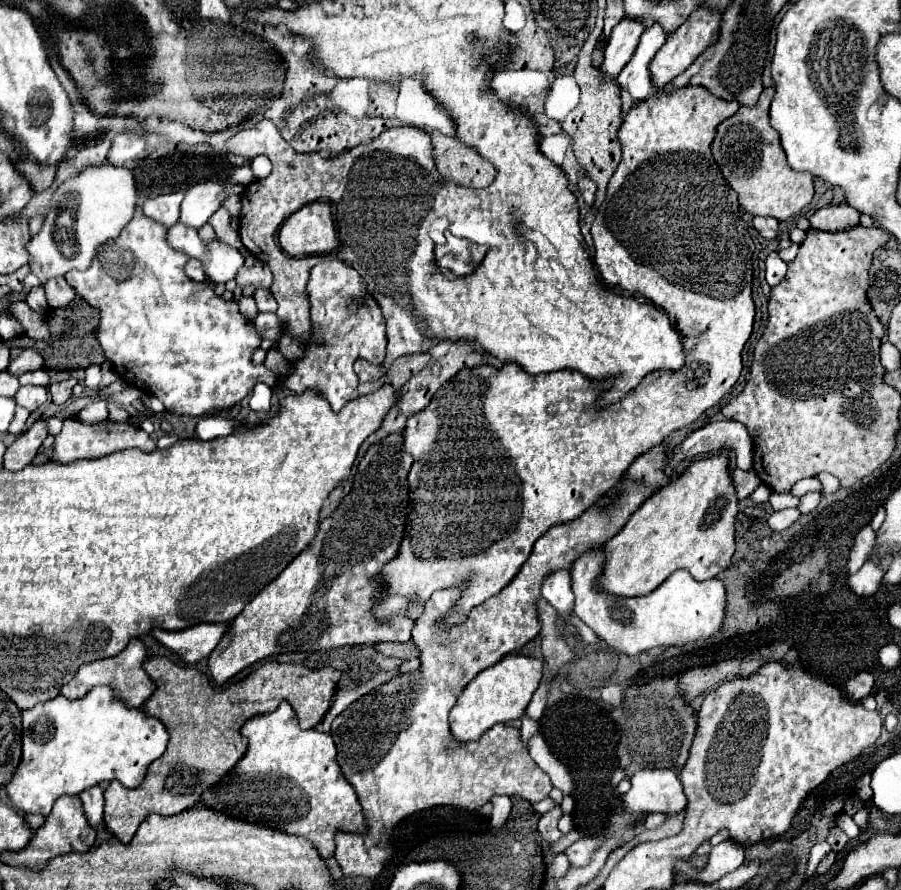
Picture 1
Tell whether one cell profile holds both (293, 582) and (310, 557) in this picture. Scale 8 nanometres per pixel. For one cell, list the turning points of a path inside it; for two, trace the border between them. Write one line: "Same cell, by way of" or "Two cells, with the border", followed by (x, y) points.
Same cell, by way of (290, 579)

